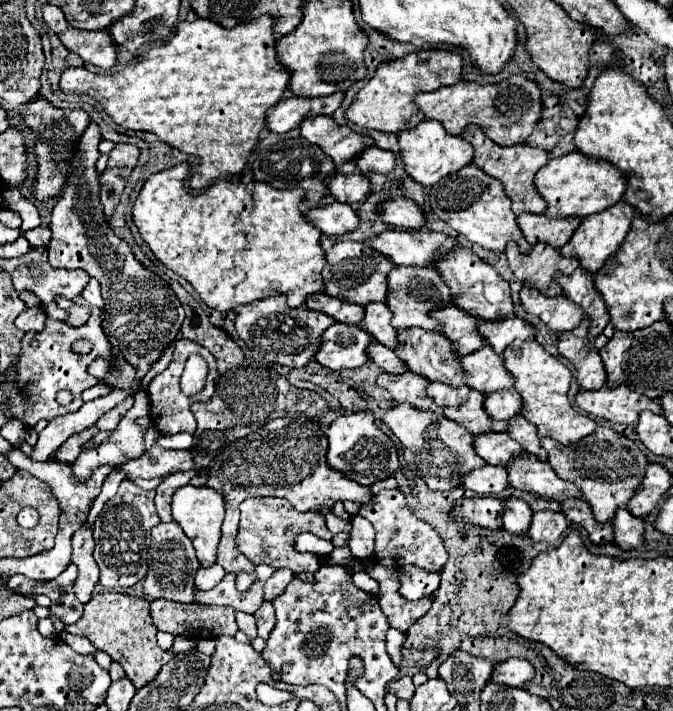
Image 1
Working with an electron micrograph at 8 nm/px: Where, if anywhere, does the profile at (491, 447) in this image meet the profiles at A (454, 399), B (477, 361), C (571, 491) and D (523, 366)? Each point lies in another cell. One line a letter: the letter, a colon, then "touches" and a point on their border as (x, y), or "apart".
A: apart
B: apart
C: touches (514, 457)
D: apart

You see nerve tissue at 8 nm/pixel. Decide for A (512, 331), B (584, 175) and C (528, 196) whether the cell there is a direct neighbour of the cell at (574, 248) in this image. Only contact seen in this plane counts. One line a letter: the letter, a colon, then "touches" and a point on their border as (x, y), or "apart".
A: apart
B: touches (603, 210)
C: apart

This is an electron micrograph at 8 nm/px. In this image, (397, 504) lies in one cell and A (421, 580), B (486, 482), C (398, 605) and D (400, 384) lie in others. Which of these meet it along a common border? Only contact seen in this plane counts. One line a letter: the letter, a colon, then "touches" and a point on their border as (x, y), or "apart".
A: touches (419, 567)
B: apart
C: touches (384, 565)
D: apart

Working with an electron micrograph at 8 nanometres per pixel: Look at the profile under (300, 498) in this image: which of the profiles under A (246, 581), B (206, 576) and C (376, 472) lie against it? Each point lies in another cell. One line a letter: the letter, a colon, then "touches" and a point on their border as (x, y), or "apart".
A: touches (244, 571)
B: touches (222, 567)
C: touches (336, 469)

